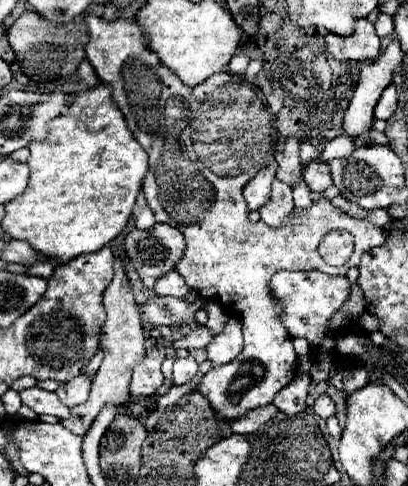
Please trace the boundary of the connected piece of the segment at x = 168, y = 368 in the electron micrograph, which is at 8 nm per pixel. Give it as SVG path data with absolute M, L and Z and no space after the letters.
M166 358L166 360L162 362L162 374L164 374L164 378L166 378L166 384L162 386L162 390L158 390L158 394L166 394L168 388L172 386L172 362L174 362L174 360L174 358Z

